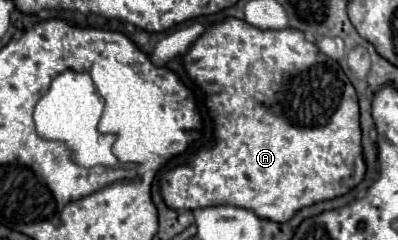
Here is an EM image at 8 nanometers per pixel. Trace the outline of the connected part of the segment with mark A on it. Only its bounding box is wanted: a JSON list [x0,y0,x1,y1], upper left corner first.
[159,17,365,223]

